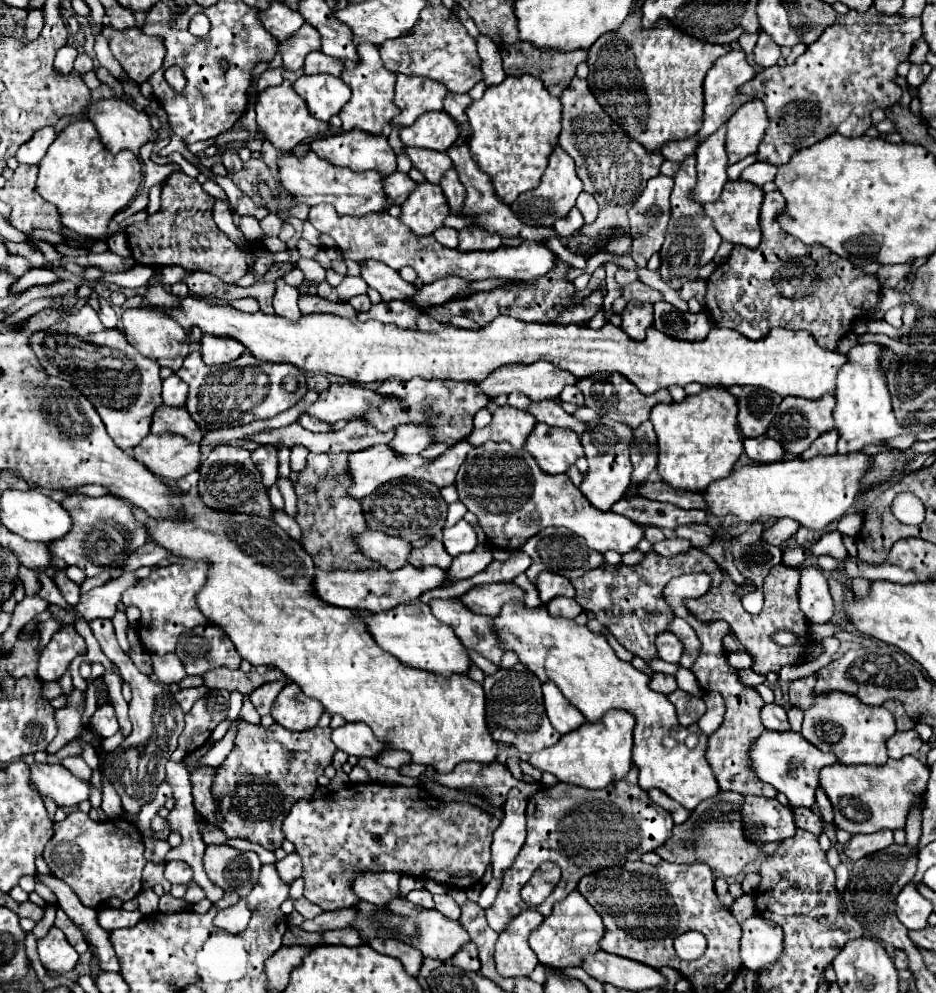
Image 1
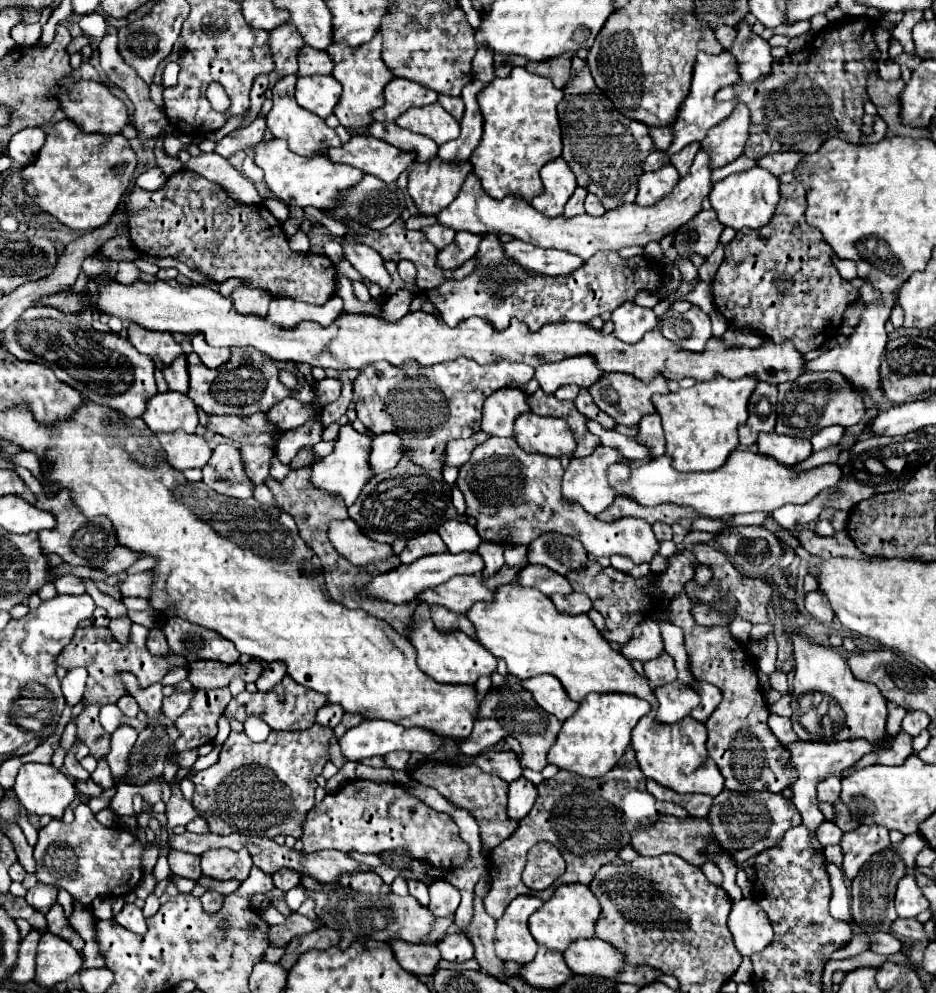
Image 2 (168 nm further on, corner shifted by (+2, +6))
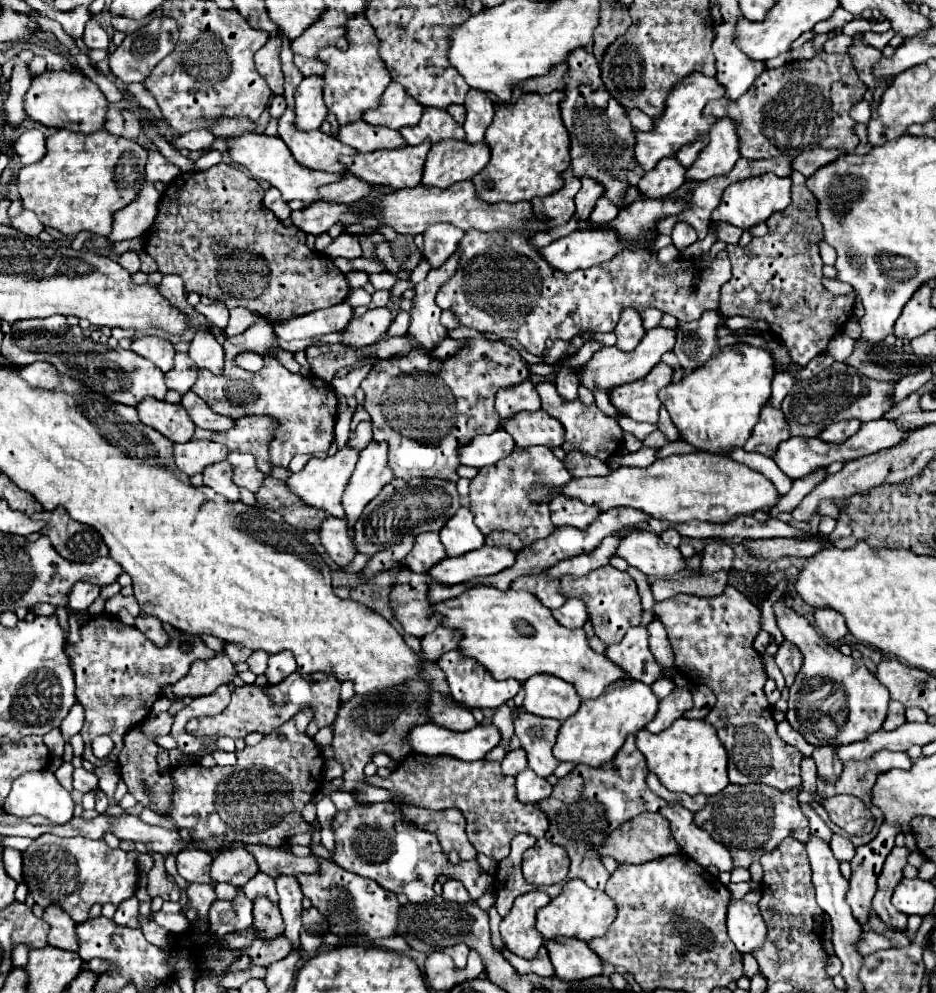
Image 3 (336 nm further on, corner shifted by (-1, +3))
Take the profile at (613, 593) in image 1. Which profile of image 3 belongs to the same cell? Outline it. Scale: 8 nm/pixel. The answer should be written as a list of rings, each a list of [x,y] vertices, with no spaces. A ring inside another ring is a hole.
[[[601,566],[597,570],[591,570],[585,576],[563,576],[561,578],[561,590],[567,598],[581,598],[587,604],[589,618],[593,622],[593,630],[601,642],[607,646],[617,644],[623,640],[623,634],[631,626],[641,624],[641,598],[637,594],[635,580],[627,572],[619,572],[613,566]]]

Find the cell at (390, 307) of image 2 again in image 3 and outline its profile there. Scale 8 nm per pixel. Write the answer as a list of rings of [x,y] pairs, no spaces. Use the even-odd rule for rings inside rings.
[[[375,308],[367,310],[363,316],[355,318],[341,340],[341,344],[347,346],[367,346],[371,342],[377,342],[383,338],[393,322],[393,314],[389,308]]]

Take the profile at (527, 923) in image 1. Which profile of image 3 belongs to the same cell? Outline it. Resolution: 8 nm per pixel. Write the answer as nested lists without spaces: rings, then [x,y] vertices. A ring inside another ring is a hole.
[[[533,890],[515,898],[511,912],[501,920],[499,926],[503,944],[509,952],[525,960],[537,956],[537,950],[543,946],[543,938],[535,928],[535,912],[549,900],[551,898],[541,890]]]

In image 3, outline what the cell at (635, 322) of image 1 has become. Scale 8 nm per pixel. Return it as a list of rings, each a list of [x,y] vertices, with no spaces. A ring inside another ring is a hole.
[[[631,308],[623,310],[623,314],[619,318],[619,324],[615,326],[613,332],[617,336],[617,348],[619,350],[625,350],[625,352],[633,350],[645,334],[641,314],[637,310],[631,310]]]

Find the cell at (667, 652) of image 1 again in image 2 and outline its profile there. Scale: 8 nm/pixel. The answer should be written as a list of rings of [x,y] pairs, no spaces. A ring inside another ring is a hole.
[[[644,619],[636,625],[632,631],[632,639],[624,645],[620,645],[620,653],[632,663],[632,661],[648,661],[658,657],[664,651],[662,637],[658,623],[652,619]]]

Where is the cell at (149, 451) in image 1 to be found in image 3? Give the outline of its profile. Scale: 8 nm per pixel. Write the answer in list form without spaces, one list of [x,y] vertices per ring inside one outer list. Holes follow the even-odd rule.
[[[191,440],[185,444],[173,444],[173,450],[177,468],[187,476],[203,472],[209,464],[221,462],[229,454],[223,444],[211,440]]]

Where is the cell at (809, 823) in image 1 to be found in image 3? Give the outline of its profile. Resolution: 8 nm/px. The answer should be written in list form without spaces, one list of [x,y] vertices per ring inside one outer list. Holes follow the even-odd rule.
[[[833,834],[829,846],[831,846],[831,850],[839,862],[843,862],[843,860],[849,862],[855,856],[855,846],[841,834]]]

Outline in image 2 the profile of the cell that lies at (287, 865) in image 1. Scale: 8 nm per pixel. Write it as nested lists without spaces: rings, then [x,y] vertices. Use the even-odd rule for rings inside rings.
[[[282,869],[282,871],[278,871],[276,875],[272,875],[274,877],[274,885],[276,885],[276,889],[280,889],[280,891],[290,891],[292,887],[296,887],[298,883],[300,883],[300,875],[298,873],[294,873],[294,871],[288,871],[288,869]]]

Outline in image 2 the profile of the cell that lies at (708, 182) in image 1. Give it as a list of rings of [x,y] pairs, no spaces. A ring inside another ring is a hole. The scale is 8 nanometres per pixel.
[[[700,151],[688,171],[686,177],[680,177],[676,187],[660,199],[660,203],[654,203],[654,207],[640,207],[638,203],[622,203],[620,207],[606,211],[604,217],[592,217],[592,215],[578,215],[572,219],[564,217],[546,217],[540,215],[526,199],[520,199],[518,195],[508,195],[502,201],[496,201],[486,195],[486,191],[480,185],[480,179],[470,173],[458,193],[458,197],[440,213],[436,213],[436,221],[444,227],[452,227],[454,231],[470,231],[476,235],[488,235],[488,233],[508,233],[516,239],[522,239],[526,243],[532,243],[536,247],[554,247],[554,249],[566,249],[570,253],[580,255],[582,259],[590,259],[596,251],[618,251],[622,247],[632,245],[648,245],[650,241],[658,241],[664,235],[676,233],[684,223],[688,223],[702,205],[702,199],[710,193],[710,173],[708,167],[708,155]]]

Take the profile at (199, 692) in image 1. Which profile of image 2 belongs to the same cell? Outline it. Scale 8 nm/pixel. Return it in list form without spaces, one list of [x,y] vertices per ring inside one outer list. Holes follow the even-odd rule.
[[[174,693],[170,697],[164,697],[162,701],[162,713],[170,719],[170,721],[176,721],[184,711],[186,707],[190,705],[190,699],[192,699],[194,693]]]

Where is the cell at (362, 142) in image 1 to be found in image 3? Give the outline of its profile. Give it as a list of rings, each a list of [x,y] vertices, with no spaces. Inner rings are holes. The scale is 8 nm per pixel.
[[[419,144],[419,146],[405,146],[403,150],[375,150],[375,152],[357,152],[353,156],[343,156],[339,158],[339,162],[347,168],[349,174],[363,178],[365,182],[371,184],[387,184],[395,190],[401,188],[411,188],[417,186],[421,182],[421,174],[423,174],[423,164],[425,164],[425,156],[429,152],[431,144]]]

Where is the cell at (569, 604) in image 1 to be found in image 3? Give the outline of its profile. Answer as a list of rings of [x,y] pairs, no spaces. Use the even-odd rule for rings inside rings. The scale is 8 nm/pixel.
[[[575,598],[575,600],[567,600],[561,608],[553,610],[553,616],[555,616],[555,620],[557,620],[561,626],[571,628],[571,630],[583,626],[585,620],[589,618],[585,602],[583,602],[583,600],[577,600],[577,598]]]

